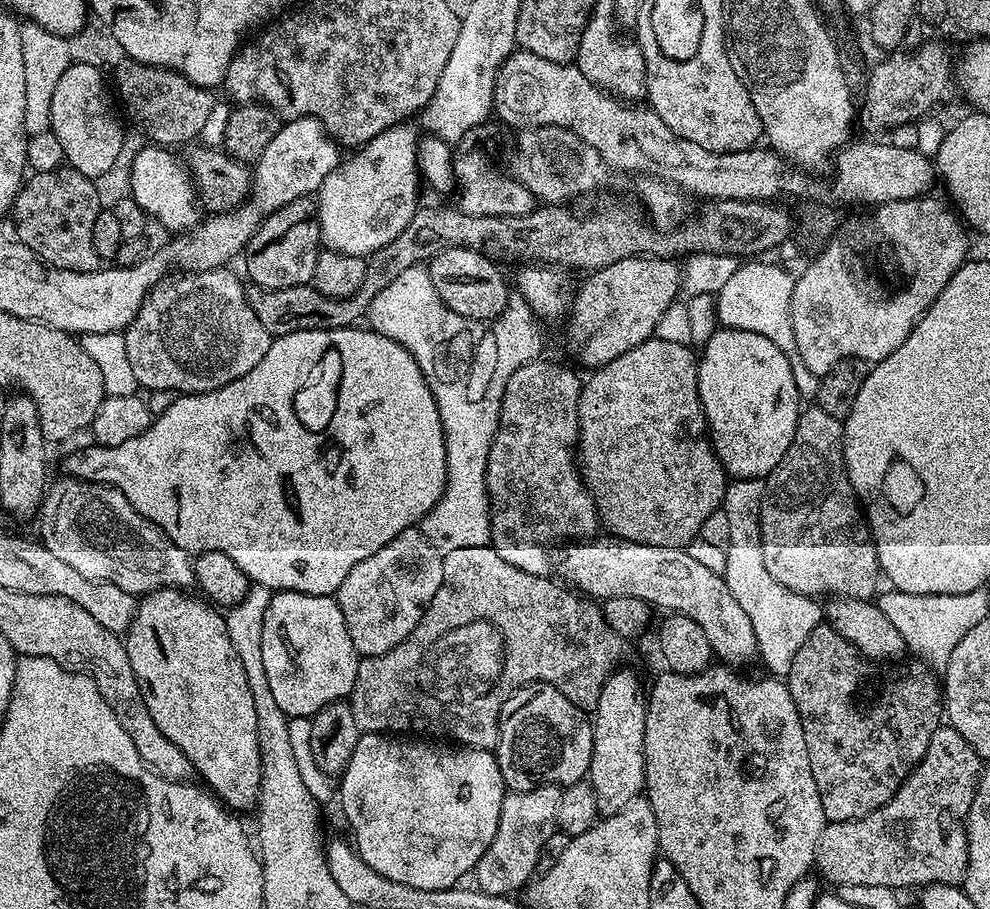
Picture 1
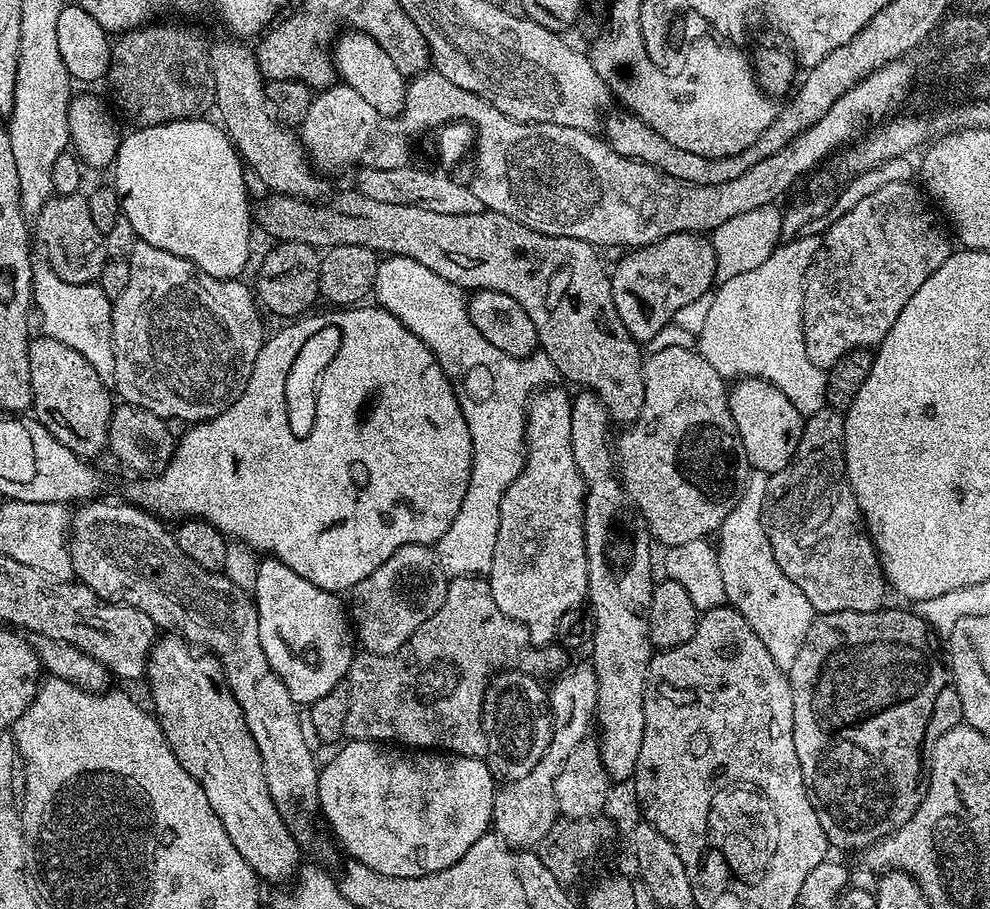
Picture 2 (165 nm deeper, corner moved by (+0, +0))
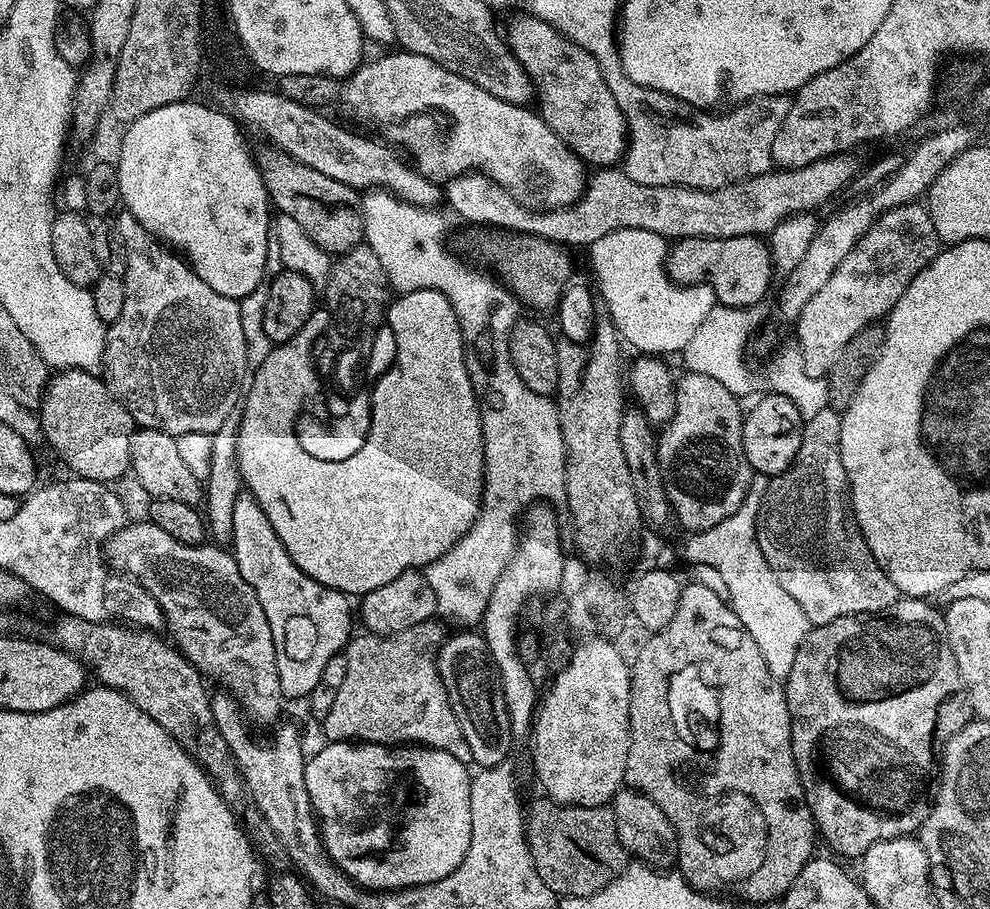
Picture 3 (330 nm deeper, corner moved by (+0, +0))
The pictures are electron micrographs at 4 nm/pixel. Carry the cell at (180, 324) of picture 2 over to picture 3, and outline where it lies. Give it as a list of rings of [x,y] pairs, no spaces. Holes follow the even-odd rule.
[[[126,210],[115,217],[115,222],[128,251],[128,265],[122,277],[126,302],[122,314],[106,328],[102,379],[114,398],[128,407],[141,428],[162,430],[174,437],[191,431],[216,432],[228,415],[237,411],[250,372],[240,301],[210,290],[187,260],[162,246],[161,241],[151,236],[142,222]]]

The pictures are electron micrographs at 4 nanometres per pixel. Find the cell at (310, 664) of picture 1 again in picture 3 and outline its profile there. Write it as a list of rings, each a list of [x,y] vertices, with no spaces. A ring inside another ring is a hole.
[[[247,490],[241,491],[234,502],[230,551],[238,562],[238,570],[242,570],[242,578],[250,582],[254,594],[258,594],[258,602],[262,602],[262,610],[266,610],[285,697],[311,697],[318,678],[322,678],[322,670],[326,670],[326,662],[341,655],[354,635],[351,616],[354,608],[348,605],[349,597],[322,586],[294,563],[274,526],[270,526],[266,510],[258,506],[255,496]]]

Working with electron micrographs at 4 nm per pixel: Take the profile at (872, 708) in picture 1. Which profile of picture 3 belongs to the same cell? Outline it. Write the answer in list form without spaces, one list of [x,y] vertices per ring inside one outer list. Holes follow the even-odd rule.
[[[900,598],[886,610],[875,614],[863,612],[809,627],[802,646],[798,646],[798,654],[794,654],[794,667],[790,669],[787,680],[783,681],[783,686],[790,710],[794,762],[800,775],[804,797],[812,811],[812,821],[816,823],[823,843],[825,840],[834,851],[841,852],[844,856],[859,858],[866,850],[870,850],[870,846],[874,846],[874,842],[919,833],[932,808],[933,797],[930,795],[930,788],[928,792],[928,783],[931,780],[933,783],[934,780],[934,769],[938,764],[938,746],[949,740],[959,728],[966,726],[974,716],[964,683],[958,674],[954,650],[948,641],[943,611],[939,607],[936,609],[932,602],[924,598]]]

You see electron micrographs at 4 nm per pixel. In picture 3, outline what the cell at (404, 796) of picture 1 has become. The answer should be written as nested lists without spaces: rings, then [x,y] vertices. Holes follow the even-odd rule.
[[[364,742],[348,743],[325,743],[325,748],[320,748],[316,753],[307,757],[304,765],[304,777],[306,778],[306,790],[308,791],[308,797],[312,803],[312,811],[318,817],[318,827],[320,829],[320,835],[324,837],[324,848],[328,851],[328,856],[332,861],[338,865],[338,867],[349,876],[352,881],[361,888],[366,888],[374,892],[393,892],[395,888],[413,888],[419,884],[429,884],[430,882],[438,882],[442,878],[446,878],[446,874],[450,874],[455,868],[460,865],[462,858],[466,858],[466,850],[470,850],[470,786],[472,785],[473,773],[468,772],[469,765],[463,760],[454,758],[452,754],[441,748],[430,748],[427,746],[389,746],[387,744],[367,744]]]

